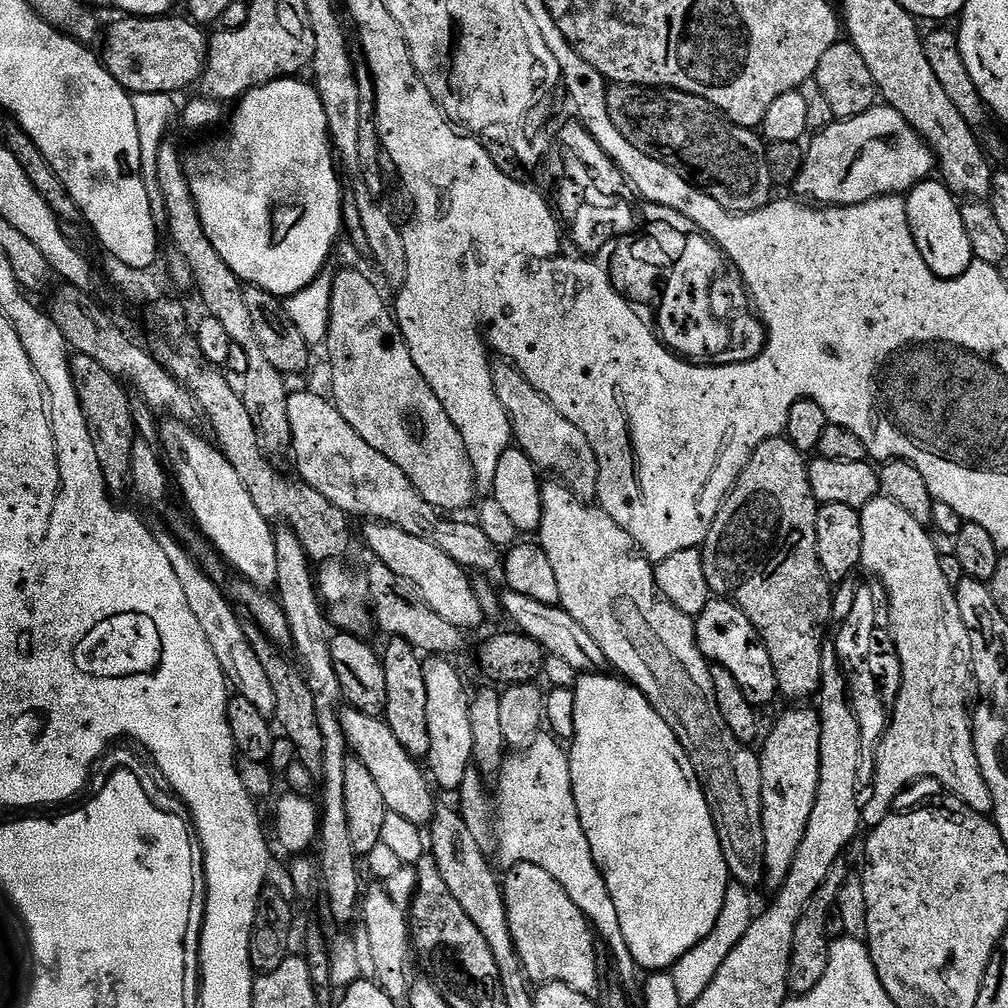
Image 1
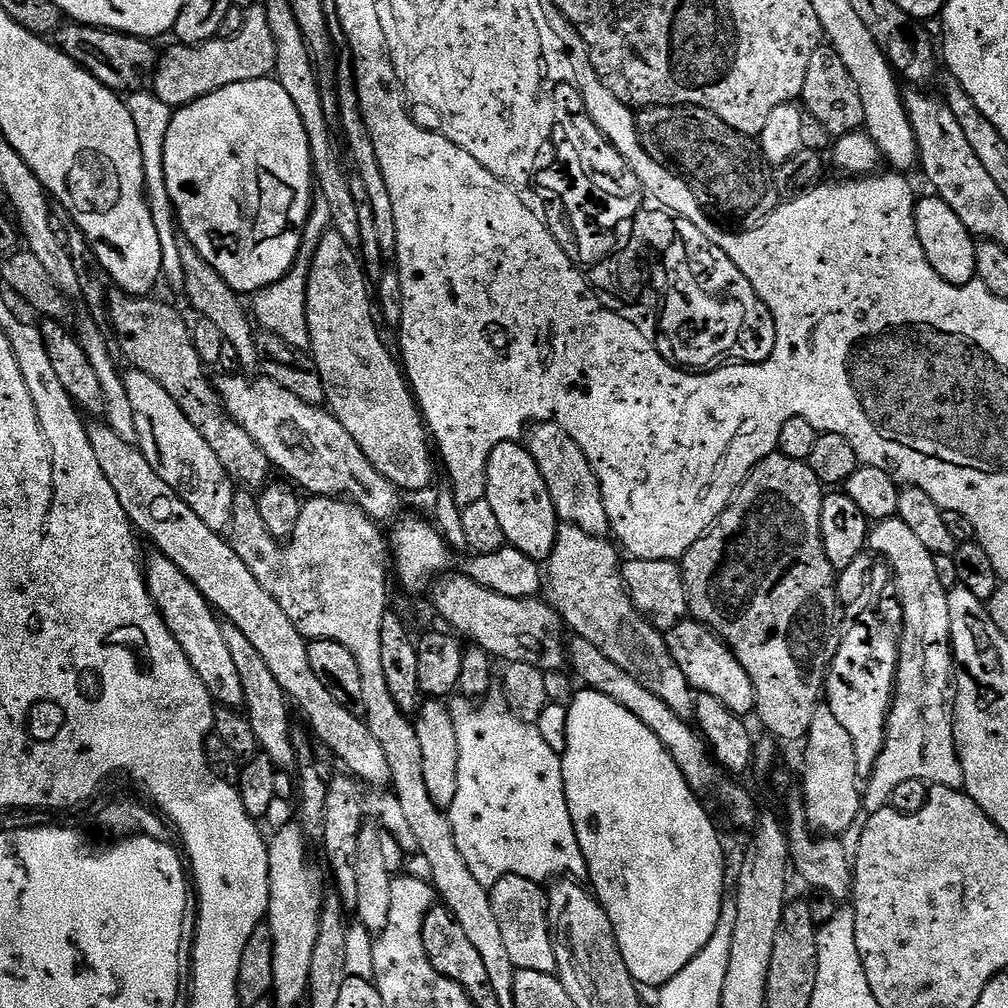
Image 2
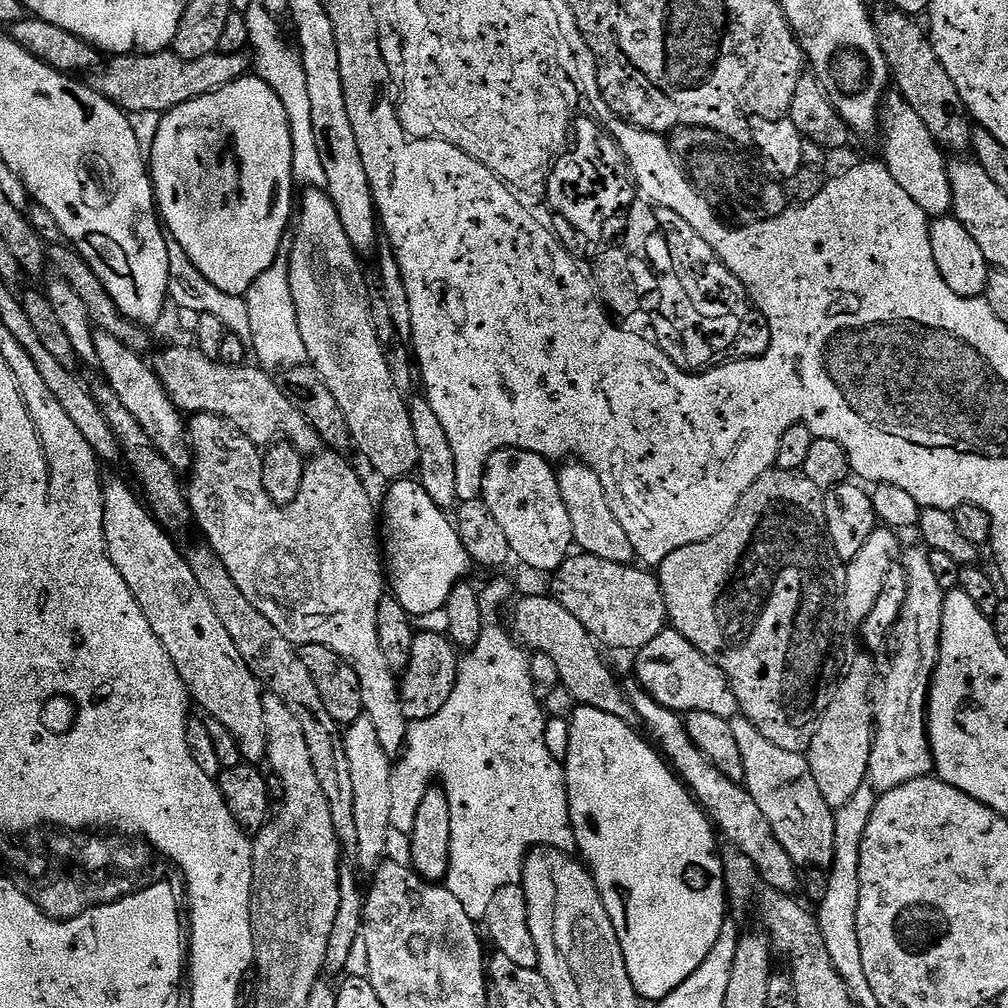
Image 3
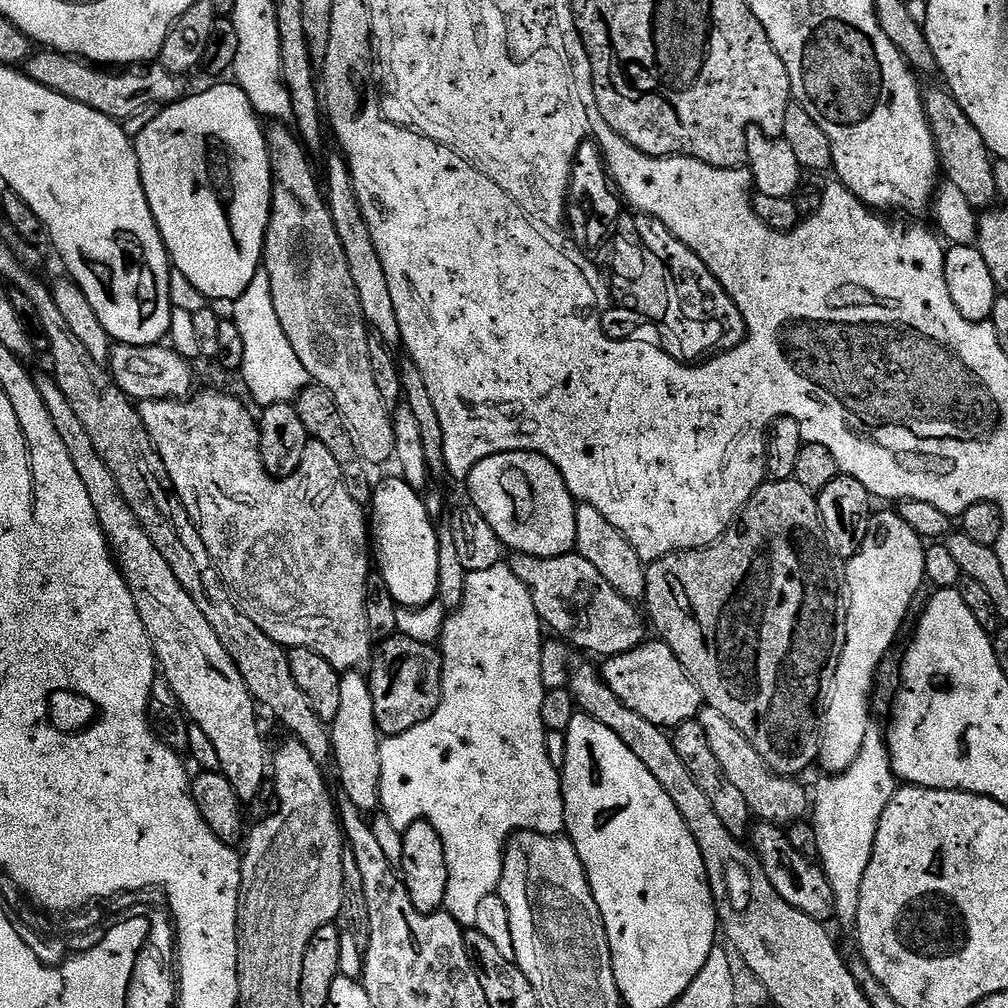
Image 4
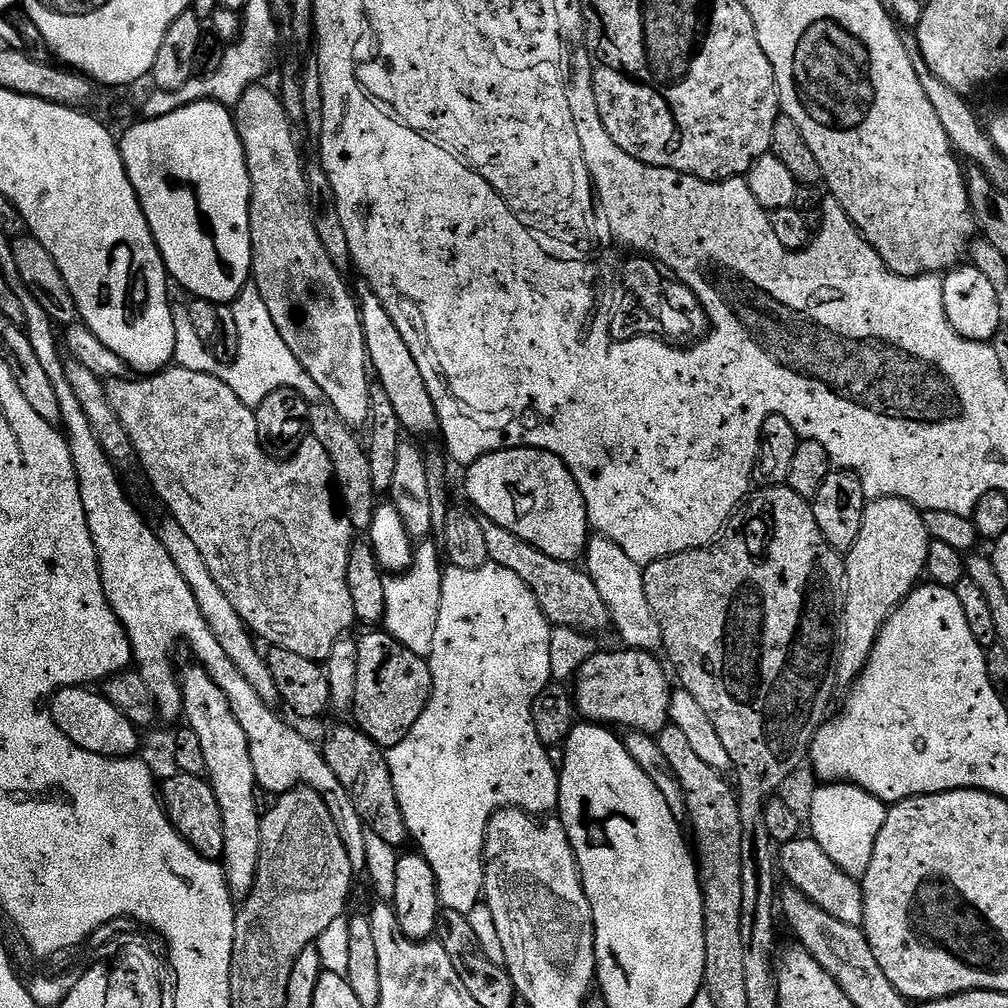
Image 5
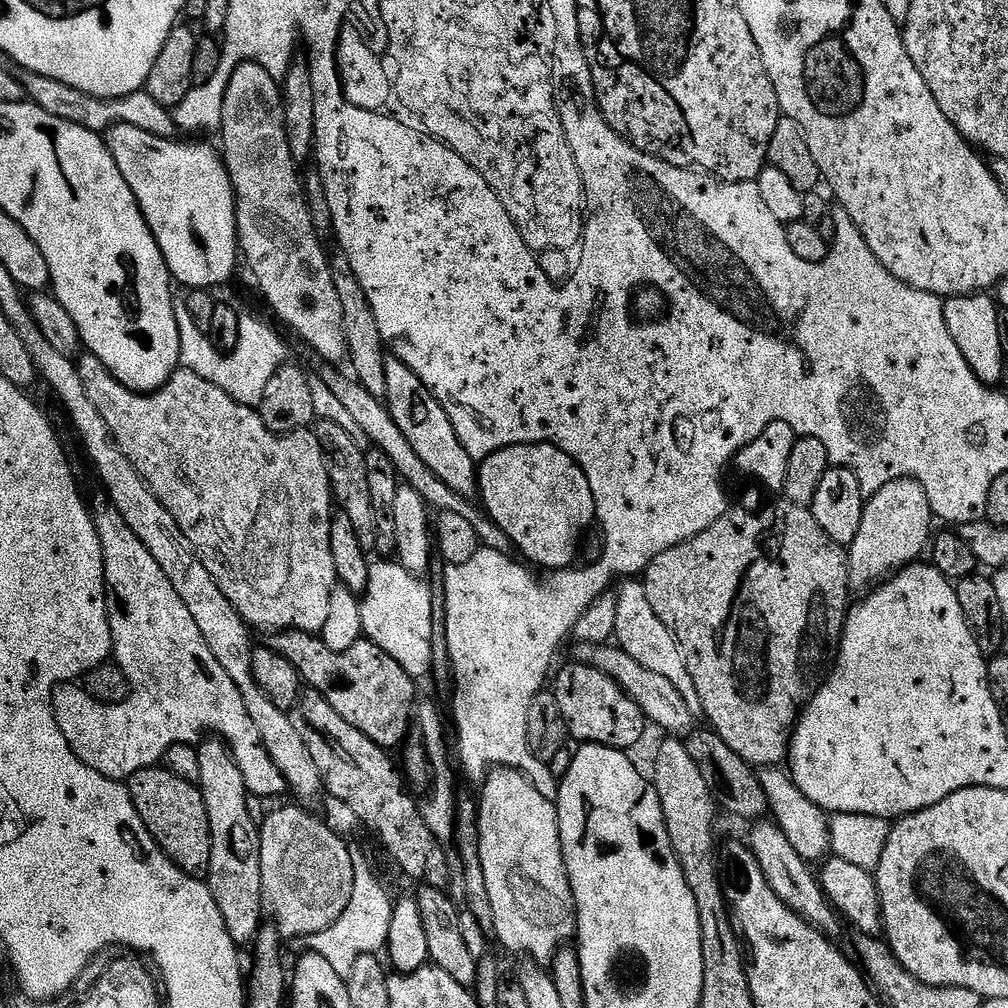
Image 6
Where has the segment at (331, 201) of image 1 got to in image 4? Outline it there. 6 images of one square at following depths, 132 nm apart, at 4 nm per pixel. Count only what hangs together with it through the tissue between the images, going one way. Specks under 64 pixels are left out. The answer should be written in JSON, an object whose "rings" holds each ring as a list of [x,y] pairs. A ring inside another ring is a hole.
{"rings":[[[235,82],[220,84],[204,92],[187,95],[172,105],[167,105],[157,118],[152,120],[135,138],[138,166],[142,174],[142,186],[146,190],[146,202],[150,202],[150,210],[154,214],[154,222],[160,231],[164,248],[168,252],[171,267],[190,280],[195,289],[200,290],[208,302],[228,300],[234,302],[254,282],[254,274],[261,271],[264,258],[264,239],[272,213],[272,167],[270,166],[270,150],[265,125],[260,125],[261,117],[257,115],[250,98]]]}

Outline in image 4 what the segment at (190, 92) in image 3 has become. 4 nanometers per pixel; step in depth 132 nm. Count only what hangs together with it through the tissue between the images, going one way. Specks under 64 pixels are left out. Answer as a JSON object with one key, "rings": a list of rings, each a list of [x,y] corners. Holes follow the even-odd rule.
{"rings":[[[40,50],[28,57],[26,75],[74,102],[82,102],[82,106],[90,106],[90,110],[98,110],[112,120],[121,122],[129,120],[151,104],[172,105],[186,92],[185,77],[175,76],[158,62],[145,62],[131,70],[109,70],[83,58],[73,58],[64,52],[51,50]]]}

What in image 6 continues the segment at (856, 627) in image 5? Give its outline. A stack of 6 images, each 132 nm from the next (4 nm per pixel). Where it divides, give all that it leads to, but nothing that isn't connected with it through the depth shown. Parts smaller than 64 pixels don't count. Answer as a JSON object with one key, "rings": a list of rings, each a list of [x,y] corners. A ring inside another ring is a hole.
{"rings":[[[898,478],[894,482],[886,482],[886,486],[882,486],[882,490],[865,503],[862,526],[858,526],[854,542],[846,548],[851,591],[867,593],[883,584],[888,577],[896,575],[900,569],[917,563],[929,547],[934,532],[932,524],[934,517],[930,498],[926,498],[926,490],[918,481]]]}

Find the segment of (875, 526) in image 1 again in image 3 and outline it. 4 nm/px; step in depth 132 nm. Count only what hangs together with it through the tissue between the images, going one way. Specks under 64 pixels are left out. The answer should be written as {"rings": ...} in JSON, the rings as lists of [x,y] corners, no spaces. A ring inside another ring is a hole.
{"rings":[[[912,548],[909,552],[907,549],[902,556],[902,576],[908,581],[906,602],[894,629],[896,653],[892,656],[880,701],[874,704],[874,739],[867,783],[880,794],[929,775],[934,768],[928,746],[928,690],[940,657],[942,606],[946,593],[934,578],[928,552],[920,548]]]}

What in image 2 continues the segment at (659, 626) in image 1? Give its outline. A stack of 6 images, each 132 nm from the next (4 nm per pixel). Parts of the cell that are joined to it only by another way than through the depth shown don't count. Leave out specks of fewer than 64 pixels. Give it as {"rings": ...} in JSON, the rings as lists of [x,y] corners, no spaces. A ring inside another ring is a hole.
{"rings":[[[561,523],[556,529],[554,550],[546,561],[546,592],[547,588],[547,599],[569,633],[598,646],[610,662],[622,666],[630,678],[638,678],[638,682],[666,702],[674,714],[688,718],[695,713],[697,693],[686,674],[682,674],[678,662],[674,662],[665,633],[654,627],[628,597],[622,556],[611,539],[586,534],[586,530],[578,530],[578,526]]]}

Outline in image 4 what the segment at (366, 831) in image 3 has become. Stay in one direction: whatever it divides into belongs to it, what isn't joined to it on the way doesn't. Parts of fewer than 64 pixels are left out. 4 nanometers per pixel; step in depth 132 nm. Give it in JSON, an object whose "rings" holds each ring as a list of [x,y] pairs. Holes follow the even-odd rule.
{"rings":[[[353,670],[341,675],[338,715],[330,722],[332,734],[332,759],[334,769],[340,775],[340,786],[344,790],[343,797],[358,810],[372,814],[380,808],[380,741],[382,733],[374,718],[374,694],[369,677],[363,671]]]}

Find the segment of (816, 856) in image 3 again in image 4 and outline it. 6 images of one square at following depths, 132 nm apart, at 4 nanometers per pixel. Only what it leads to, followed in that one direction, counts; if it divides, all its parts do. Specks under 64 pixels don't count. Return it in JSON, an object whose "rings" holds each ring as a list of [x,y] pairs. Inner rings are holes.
{"rings":[[[707,706],[700,709],[698,717],[700,725],[706,730],[706,738],[710,741],[710,750],[718,757],[718,762],[722,762],[722,770],[726,770],[726,778],[734,787],[742,793],[748,803],[749,813],[761,821],[777,826],[788,826],[793,821],[803,821],[810,812],[810,792],[803,788],[799,779],[790,776],[777,776],[769,768],[767,762],[750,746],[750,742],[730,722],[723,714],[718,714],[718,710]]]}

